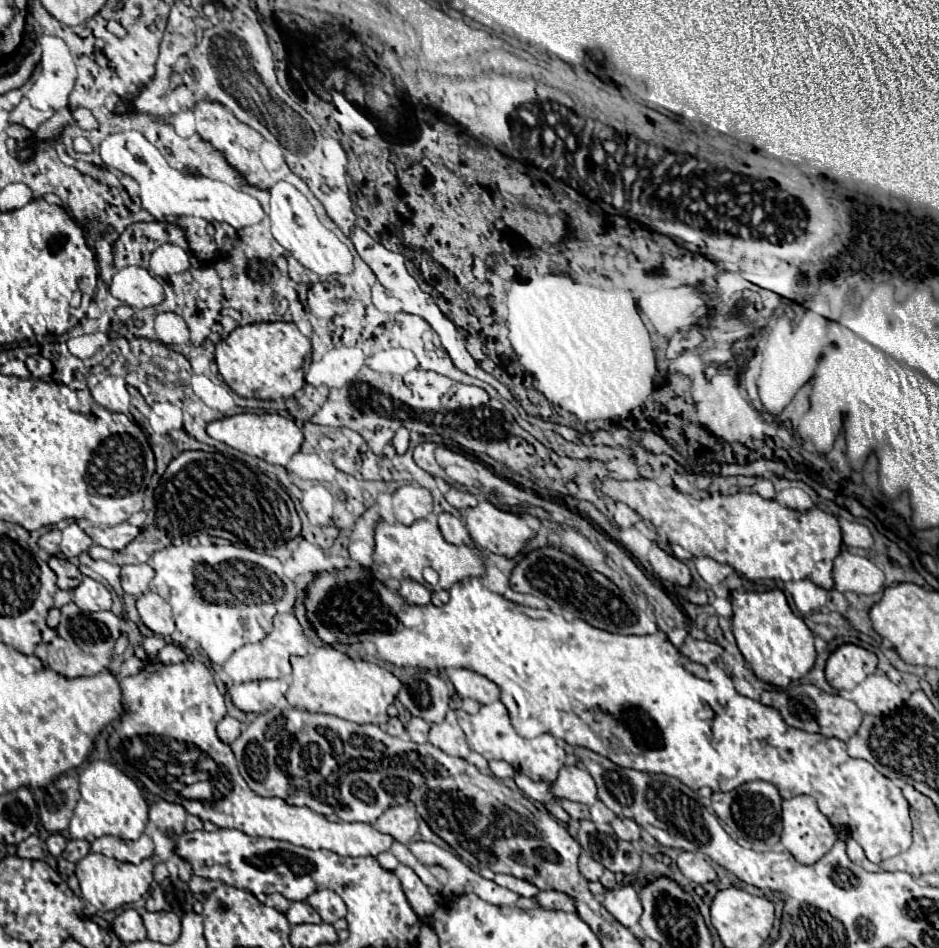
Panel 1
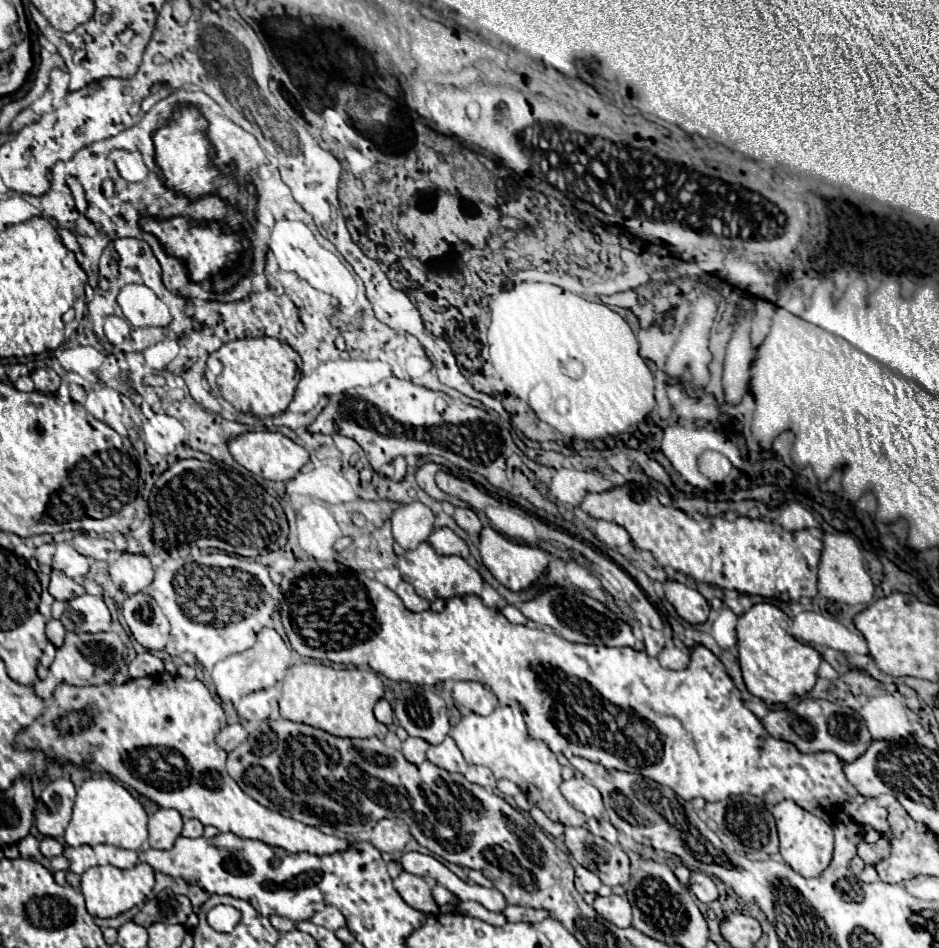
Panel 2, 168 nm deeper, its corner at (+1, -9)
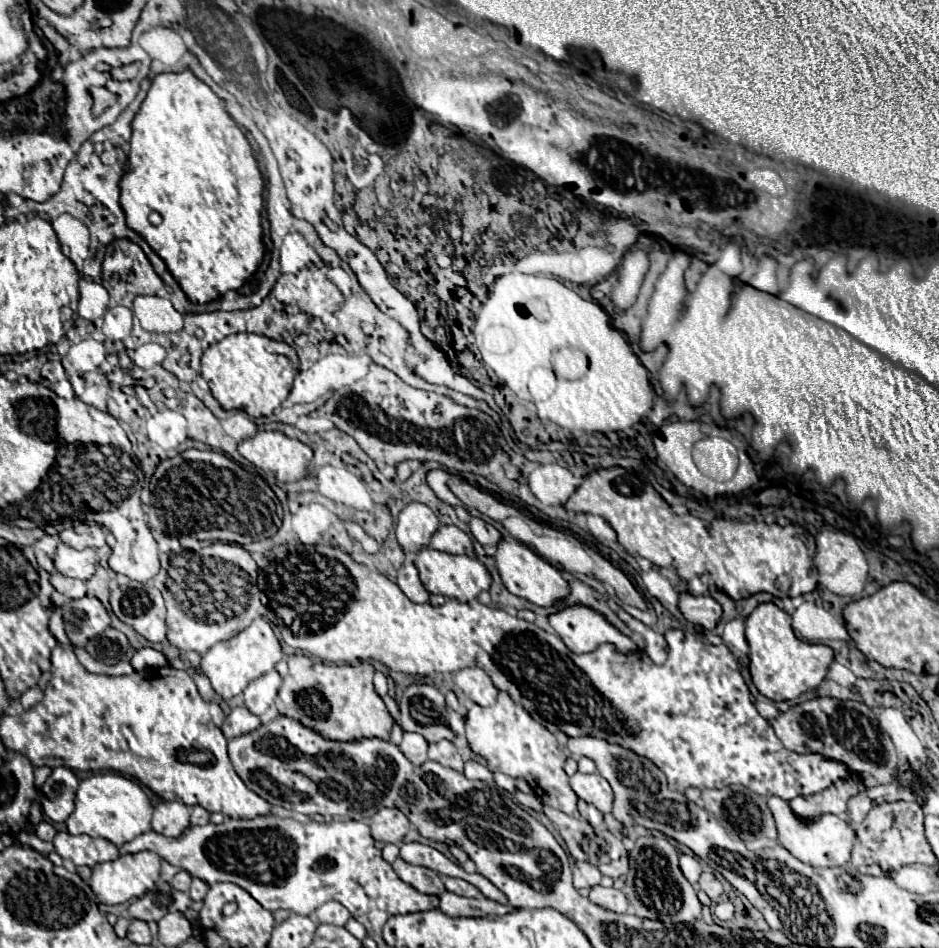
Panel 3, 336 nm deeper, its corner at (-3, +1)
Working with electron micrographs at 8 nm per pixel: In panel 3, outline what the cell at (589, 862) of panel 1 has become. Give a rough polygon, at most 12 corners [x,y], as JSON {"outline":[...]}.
{"outline":[[575,862],[573,886],[577,890],[597,886],[597,866]]}

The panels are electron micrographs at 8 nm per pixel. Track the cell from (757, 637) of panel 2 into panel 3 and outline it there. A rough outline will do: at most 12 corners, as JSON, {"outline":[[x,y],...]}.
{"outline":[[759,604],[745,620],[763,696],[819,688],[835,656],[799,640],[791,616]]}

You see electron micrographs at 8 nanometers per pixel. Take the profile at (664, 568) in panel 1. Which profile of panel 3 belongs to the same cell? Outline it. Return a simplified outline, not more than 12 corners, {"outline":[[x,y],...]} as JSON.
{"outline":[[679,596],[685,620],[715,630],[723,616],[711,596]]}

